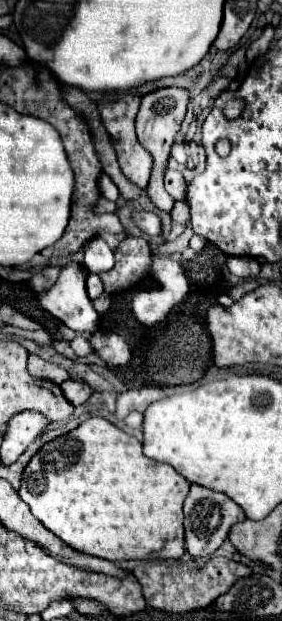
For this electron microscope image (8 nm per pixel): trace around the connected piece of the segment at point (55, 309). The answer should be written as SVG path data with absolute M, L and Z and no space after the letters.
M71 262L63 266L55 286L39 296L39 302L71 330L93 334L97 330L99 316L87 296L85 280L87 270L81 264Z

